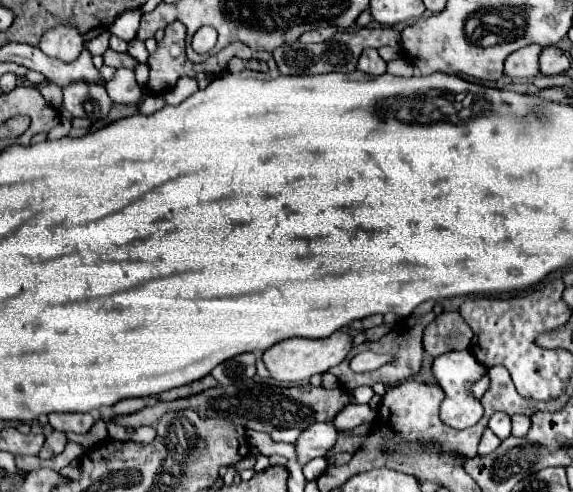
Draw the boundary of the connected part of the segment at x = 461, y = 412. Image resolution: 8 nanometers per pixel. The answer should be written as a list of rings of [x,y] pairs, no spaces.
[[[460,350],[460,352],[446,352],[444,356],[434,358],[432,374],[438,380],[438,384],[442,386],[444,394],[446,394],[444,404],[440,406],[440,418],[442,418],[442,422],[448,424],[448,426],[452,426],[452,428],[456,428],[456,430],[464,430],[464,428],[474,426],[482,418],[484,408],[482,408],[480,400],[474,398],[468,392],[468,384],[474,384],[482,376],[486,376],[488,368],[484,364],[478,364],[478,360],[474,358],[474,354],[470,350]]]

